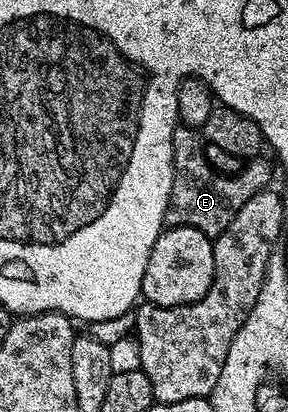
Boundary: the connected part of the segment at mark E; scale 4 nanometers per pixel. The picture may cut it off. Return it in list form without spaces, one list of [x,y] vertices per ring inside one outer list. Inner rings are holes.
[[[177,126],[172,133],[172,165],[174,176],[170,186],[170,203],[166,206],[166,227],[191,227],[200,233],[217,237],[233,221],[234,215],[258,191],[271,186],[270,167],[265,158],[253,159],[244,170],[223,173],[214,170],[206,160],[201,134],[193,127]]]

